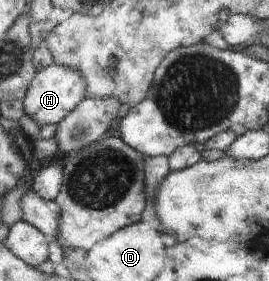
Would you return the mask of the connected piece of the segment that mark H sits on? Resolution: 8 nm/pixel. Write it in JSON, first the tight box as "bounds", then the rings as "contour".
{"bounds":[23,63,88,125],"contour":[[[51,63],[36,73],[23,101],[25,114],[41,125],[59,125],[88,95],[88,81],[81,69]]]}

